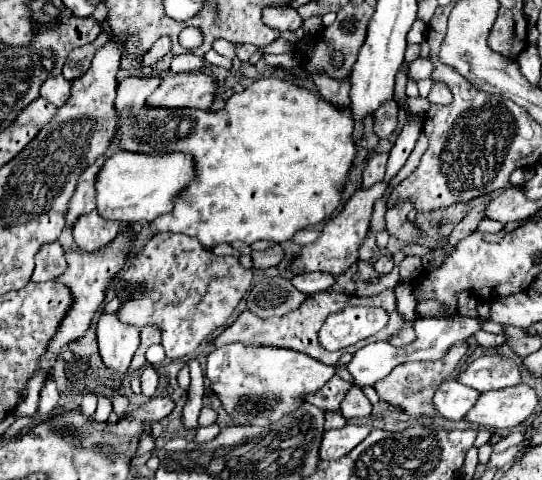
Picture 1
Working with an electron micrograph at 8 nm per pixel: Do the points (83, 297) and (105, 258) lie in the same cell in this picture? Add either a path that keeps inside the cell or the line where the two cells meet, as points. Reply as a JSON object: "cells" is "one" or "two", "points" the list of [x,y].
{"cells":"one","points":[[81,285]]}

